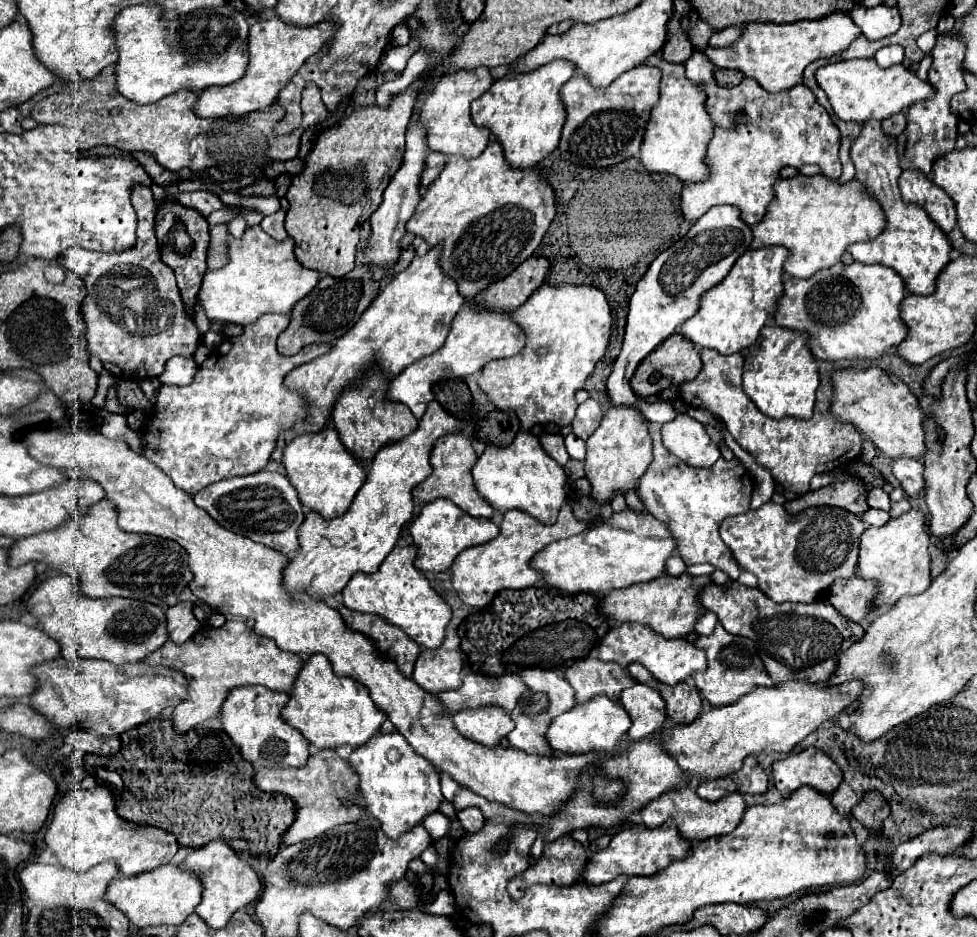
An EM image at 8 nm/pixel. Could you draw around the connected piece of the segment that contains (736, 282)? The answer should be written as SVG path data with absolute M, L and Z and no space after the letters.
M762 247L746 251L730 269L728 277L704 293L700 309L694 317L680 325L678 333L692 341L698 349L714 349L720 355L732 355L756 343L760 329L776 313L778 297L782 295L782 267L788 259L786 247Z

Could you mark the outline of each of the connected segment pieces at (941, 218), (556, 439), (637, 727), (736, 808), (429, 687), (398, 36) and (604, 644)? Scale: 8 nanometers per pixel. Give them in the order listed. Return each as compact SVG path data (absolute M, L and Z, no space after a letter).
M916 169L902 171L898 185L904 203L920 205L946 235L956 227L954 201L948 197L944 189L936 187L924 173L918 173Z
M546 433L546 435L540 435L540 445L542 449L560 465L566 465L570 461L568 453L566 453L566 447L564 447L564 437L560 433Z
M636 683L624 689L618 701L632 719L632 727L628 729L630 741L646 739L648 735L656 733L666 721L666 705L662 697L656 689L650 689L648 685Z
M684 787L684 789L666 791L658 799L650 801L646 807L640 809L640 815L642 815L644 827L660 827L664 821L672 821L686 841L704 841L704 839L726 835L726 833L734 831L736 825L740 823L740 817L744 815L744 811L746 811L746 805L744 805L742 793L730 793L722 801L710 803L710 801L700 799L692 789Z
M422 651L412 679L428 693L442 693L450 689L458 689L462 685L462 663L464 657L460 651Z
M405 20L398 24L391 32L393 40L397 42L399 46L408 44L410 40L409 28L405 24Z
M622 623L622 625L610 629L598 645L598 659L614 661L622 669L626 669L630 663L640 663L652 673L652 677L656 681L660 681L664 685L682 683L696 671L706 669L706 653L696 649L694 643L690 643L686 639L664 639L658 633L650 631L648 627L636 625L636 623Z

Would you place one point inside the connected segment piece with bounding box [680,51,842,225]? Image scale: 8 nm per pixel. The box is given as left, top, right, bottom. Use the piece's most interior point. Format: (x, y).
(756, 134)

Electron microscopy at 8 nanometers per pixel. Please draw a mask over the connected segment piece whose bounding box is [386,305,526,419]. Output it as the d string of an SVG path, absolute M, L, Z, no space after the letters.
M464 305L458 311L458 315L454 317L444 345L436 353L412 363L398 377L394 377L392 379L394 383L390 381L390 385L388 385L386 399L404 403L406 407L410 407L410 411L414 413L416 419L422 419L428 403L434 399L432 387L436 383L448 381L448 379L464 379L466 375L480 371L488 361L506 359L506 357L520 353L520 349L524 347L524 339L526 339L524 333L510 319L508 313L492 313L492 311L482 313L482 311L476 311L468 305Z

